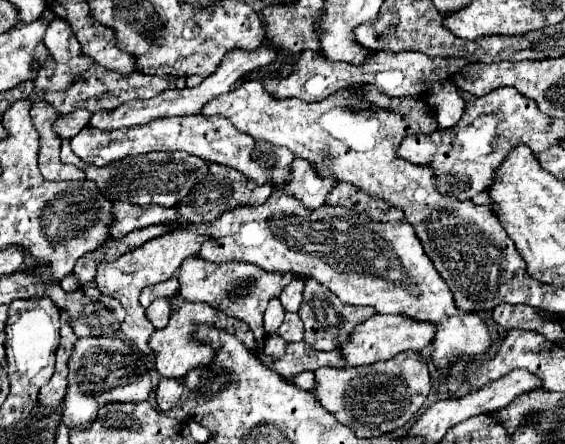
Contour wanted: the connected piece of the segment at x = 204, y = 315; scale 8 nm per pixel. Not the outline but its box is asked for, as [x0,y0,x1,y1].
[150,296,256,378]

